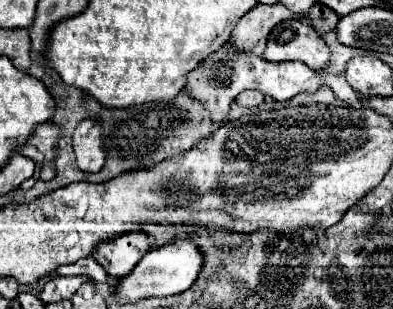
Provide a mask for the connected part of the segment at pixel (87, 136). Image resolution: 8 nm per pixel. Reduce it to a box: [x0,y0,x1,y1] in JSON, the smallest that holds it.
[73,115,107,173]

